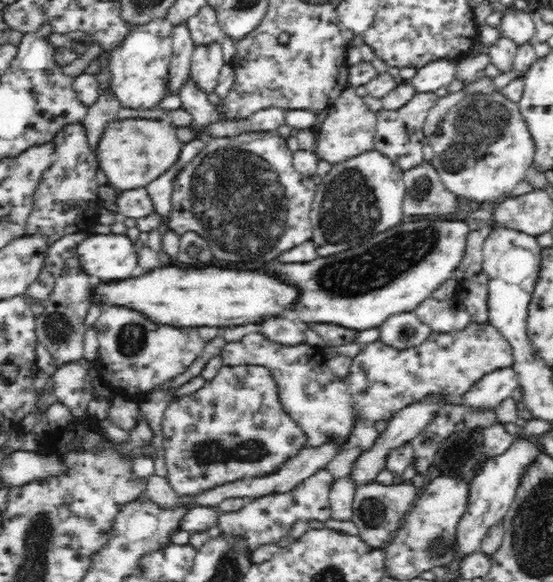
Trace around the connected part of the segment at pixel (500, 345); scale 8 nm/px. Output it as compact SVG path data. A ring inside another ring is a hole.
M485 322L483 324L479 323L469 323L469 326L465 330L462 331L453 331L453 332L431 332L421 344L417 344L417 346L409 346L409 348L397 348L396 346L389 346L387 344L383 344L379 339L374 342L369 342L365 344L360 344L359 353L351 359L351 364L349 366L349 378L345 378L345 380L341 380L335 376L335 373L331 370L330 366L325 364L325 356L323 356L322 351L319 348L311 348L311 345L300 344L300 345L289 345L281 344L280 342L273 342L273 340L269 340L267 336L263 336L261 332L255 332L255 329L251 334L245 334L240 341L226 342L225 346L221 348L220 356L223 361L223 365L237 365L237 364L260 364L261 366L266 366L271 369L275 380L277 381L279 387L279 394L281 395L282 403L286 410L290 413L291 416L294 417L295 420L303 427L303 431L307 433L308 446L320 446L323 442L326 442L326 438L342 438L346 435L350 434L351 422L353 422L353 404L358 406L358 410L362 410L362 414L364 414L367 418L371 420L381 420L391 418L391 414L395 412L395 410L399 410L399 408L403 408L403 406L407 406L407 404L411 404L411 402L415 402L415 400L419 400L421 396L425 396L425 394L429 394L429 392L439 392L439 390L444 390L444 392L454 392L454 394L463 394L471 384L475 382L475 380L479 380L481 376L485 373L493 372L494 370L500 368L511 367L514 364L514 352L513 352L512 344L495 328L491 323Z

